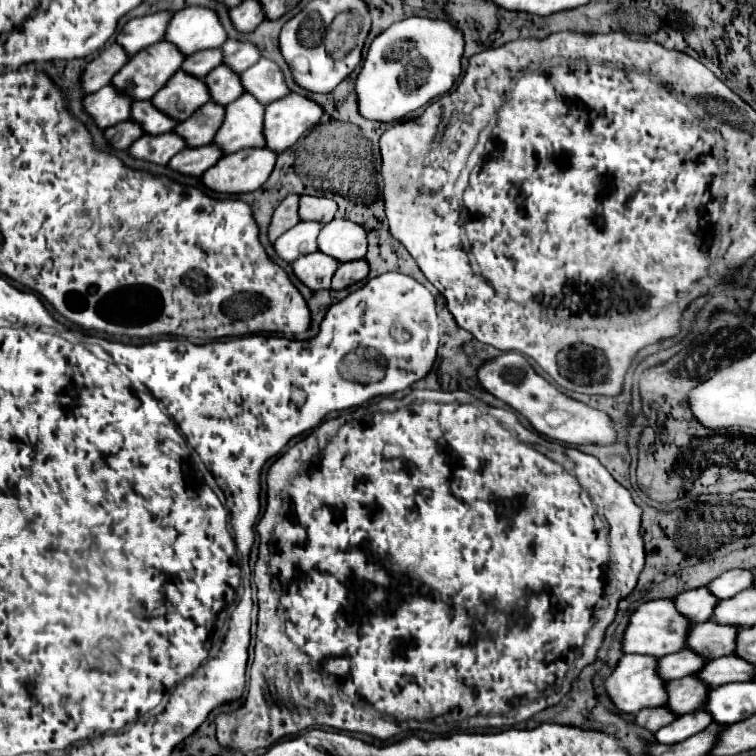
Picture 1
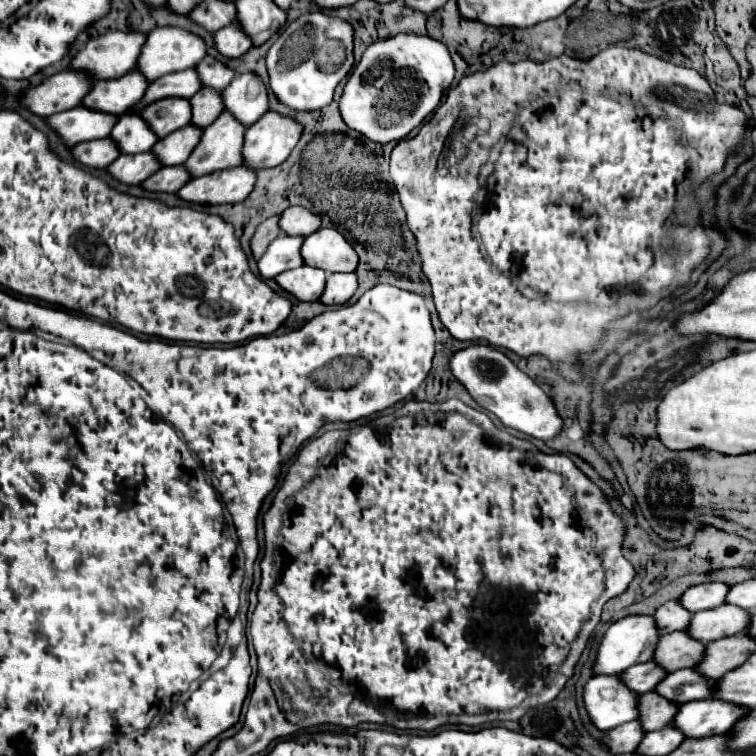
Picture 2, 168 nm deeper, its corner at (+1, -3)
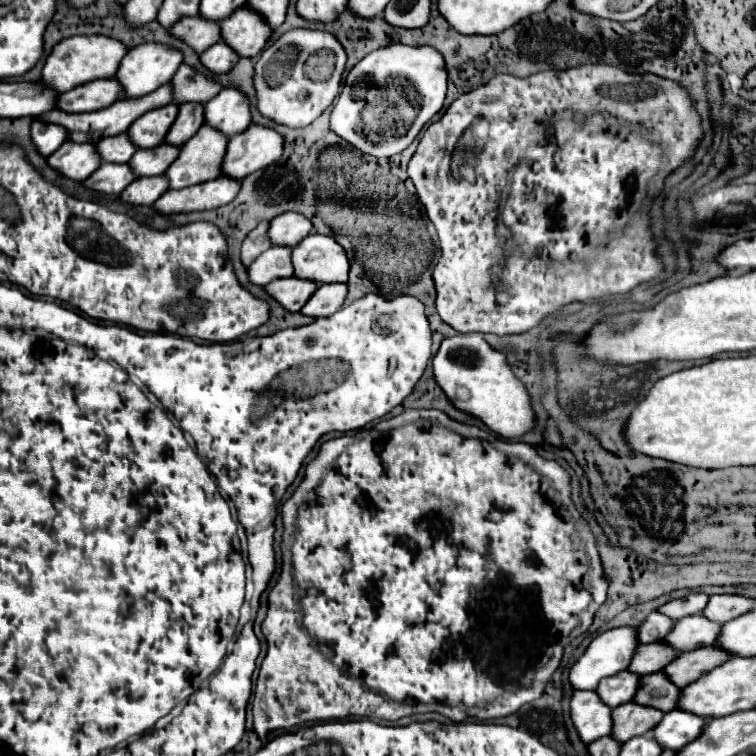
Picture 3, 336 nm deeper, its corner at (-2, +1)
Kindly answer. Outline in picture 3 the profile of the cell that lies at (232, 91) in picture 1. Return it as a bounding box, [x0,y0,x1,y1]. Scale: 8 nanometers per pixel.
[166,105,204,145]

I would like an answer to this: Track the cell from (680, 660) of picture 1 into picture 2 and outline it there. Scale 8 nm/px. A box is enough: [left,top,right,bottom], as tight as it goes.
[619,661,665,693]

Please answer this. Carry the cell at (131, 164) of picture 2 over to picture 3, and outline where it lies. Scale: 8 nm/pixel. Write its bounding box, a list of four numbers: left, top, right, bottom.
[84,163,134,195]

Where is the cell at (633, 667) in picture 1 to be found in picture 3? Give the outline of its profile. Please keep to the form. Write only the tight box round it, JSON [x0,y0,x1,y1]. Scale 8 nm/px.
[570,691,612,745]

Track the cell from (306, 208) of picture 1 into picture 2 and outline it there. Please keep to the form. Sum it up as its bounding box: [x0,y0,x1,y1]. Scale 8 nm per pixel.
[279,207,321,237]

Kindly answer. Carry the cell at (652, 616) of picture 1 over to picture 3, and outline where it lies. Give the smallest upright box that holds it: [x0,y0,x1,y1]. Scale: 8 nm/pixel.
[570,625,640,689]

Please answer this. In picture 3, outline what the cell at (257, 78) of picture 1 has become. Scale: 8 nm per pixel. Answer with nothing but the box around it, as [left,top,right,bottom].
[204,89,252,135]

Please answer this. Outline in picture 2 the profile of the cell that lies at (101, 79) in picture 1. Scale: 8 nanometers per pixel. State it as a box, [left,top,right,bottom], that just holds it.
[21,71,93,117]

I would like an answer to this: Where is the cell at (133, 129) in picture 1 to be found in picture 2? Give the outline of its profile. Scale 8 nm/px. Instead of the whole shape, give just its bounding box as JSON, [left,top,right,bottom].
[71,137,119,169]

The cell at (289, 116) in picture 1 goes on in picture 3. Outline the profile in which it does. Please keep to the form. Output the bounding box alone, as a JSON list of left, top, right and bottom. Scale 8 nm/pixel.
[224,125,284,179]

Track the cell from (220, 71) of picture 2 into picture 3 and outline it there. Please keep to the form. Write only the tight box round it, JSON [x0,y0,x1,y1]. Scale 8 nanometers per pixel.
[172,63,222,103]

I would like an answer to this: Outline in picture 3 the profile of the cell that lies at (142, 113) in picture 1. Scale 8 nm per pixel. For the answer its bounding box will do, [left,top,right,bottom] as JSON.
[98,133,138,163]

